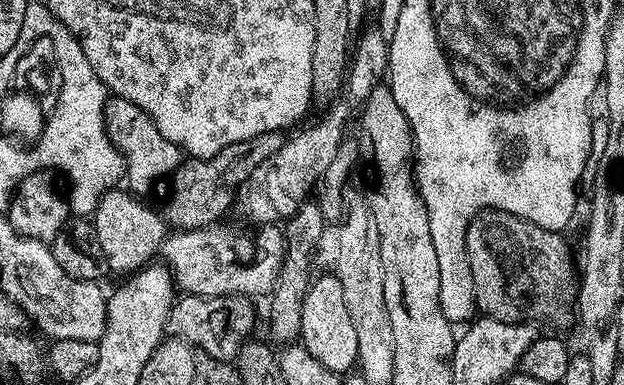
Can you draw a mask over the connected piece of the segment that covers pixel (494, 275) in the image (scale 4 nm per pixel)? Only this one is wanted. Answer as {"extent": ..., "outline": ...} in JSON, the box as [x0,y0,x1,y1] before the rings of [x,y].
{"extent":[465,211,575,323],"outline":[[[480,211],[478,215],[474,215],[469,221],[467,229],[467,237],[465,238],[465,248],[470,255],[471,274],[474,277],[474,297],[476,299],[476,310],[482,316],[489,316],[498,319],[500,323],[516,323],[518,321],[538,321],[537,319],[550,319],[551,322],[557,323],[565,314],[570,314],[571,308],[575,303],[575,259],[573,263],[573,255],[569,252],[569,247],[565,244],[564,234],[556,231],[548,231],[539,225],[529,223],[526,219],[515,217],[511,213],[503,213],[502,211]]]}

